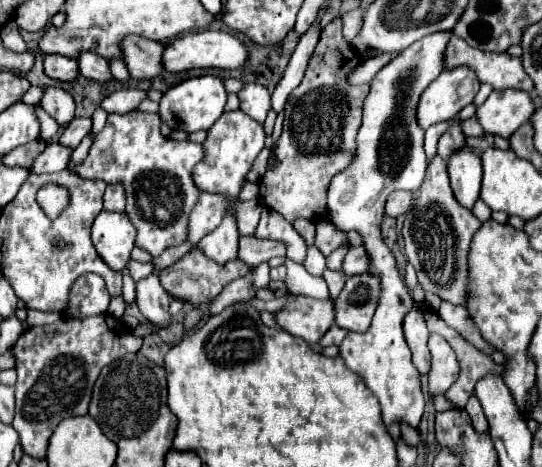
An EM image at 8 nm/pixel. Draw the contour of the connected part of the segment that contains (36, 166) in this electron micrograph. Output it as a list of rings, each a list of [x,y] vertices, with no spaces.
[[[52,141],[44,149],[44,153],[32,163],[30,171],[32,173],[54,173],[54,171],[62,171],[62,169],[68,167],[70,155],[72,155],[72,149],[60,147],[60,143],[54,143]]]

